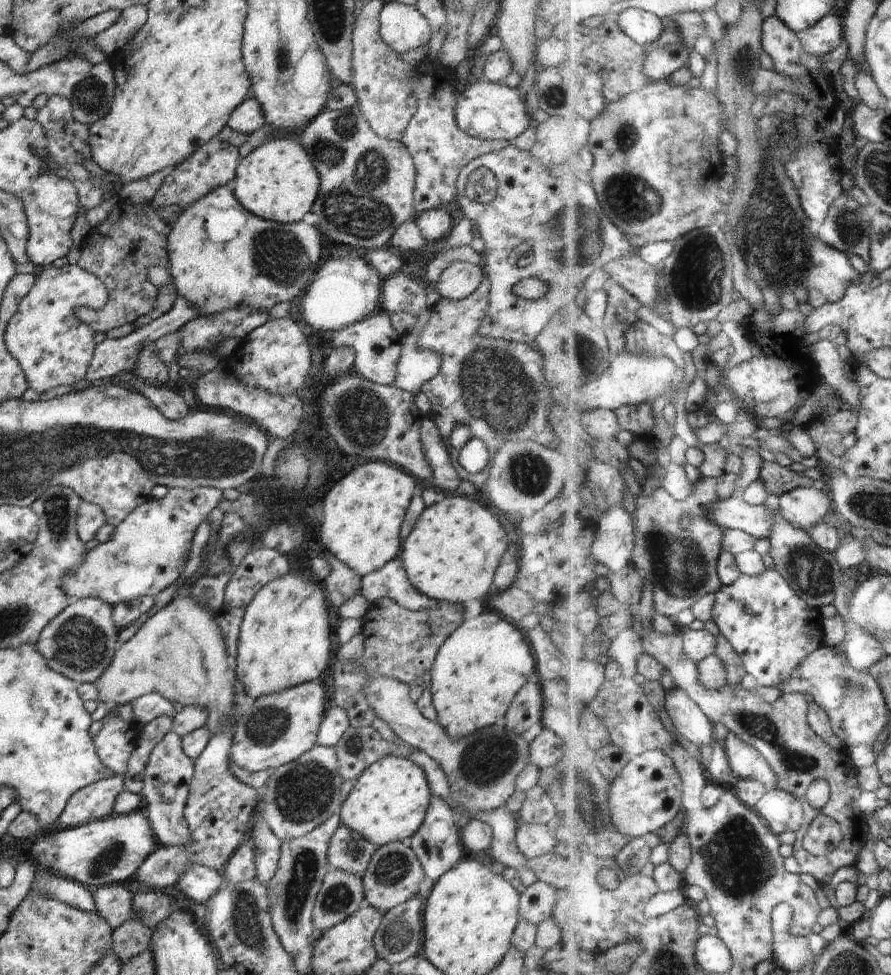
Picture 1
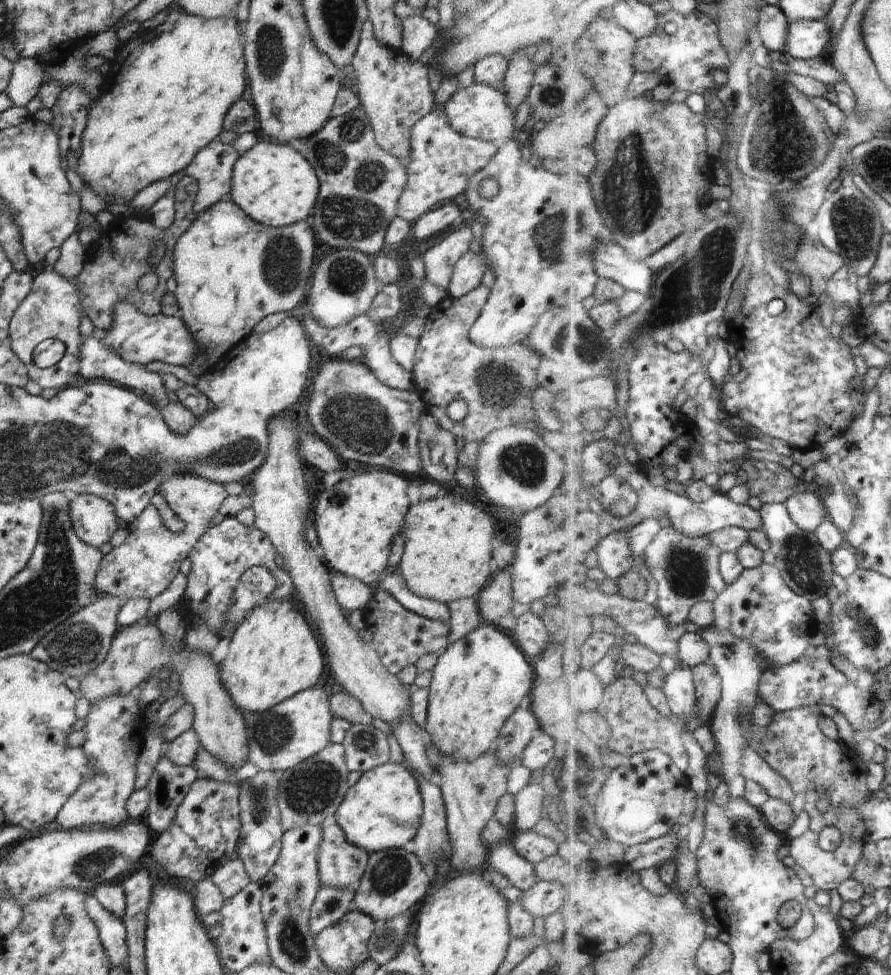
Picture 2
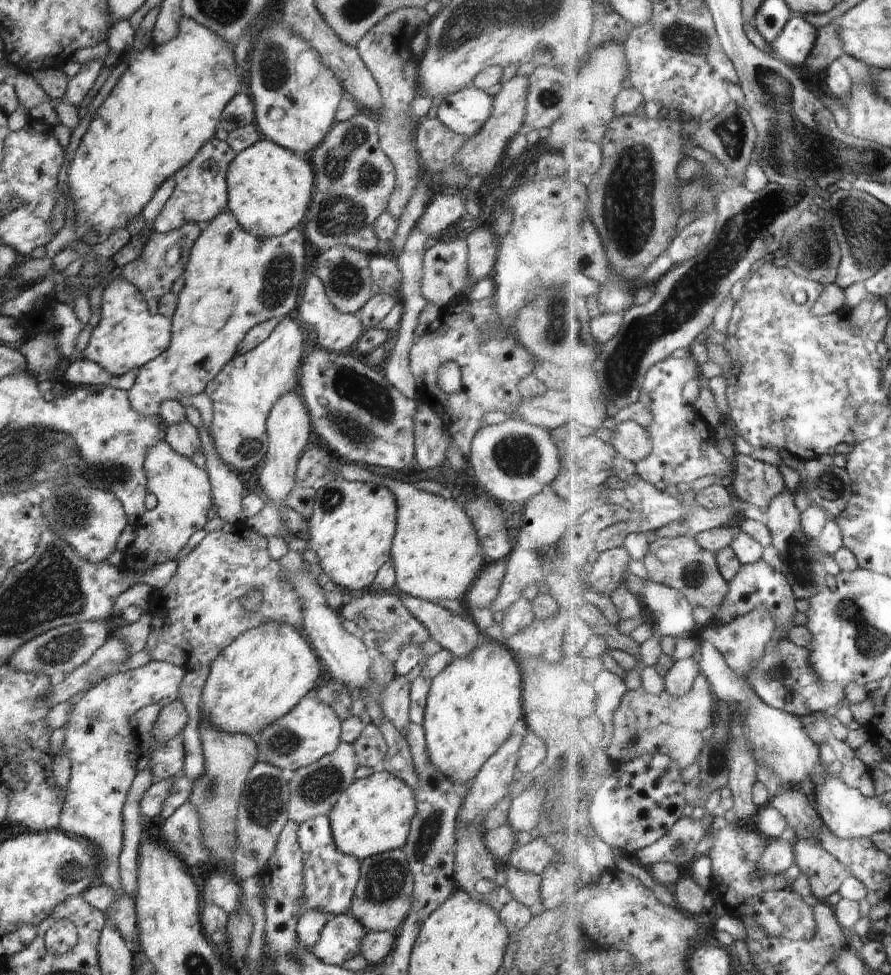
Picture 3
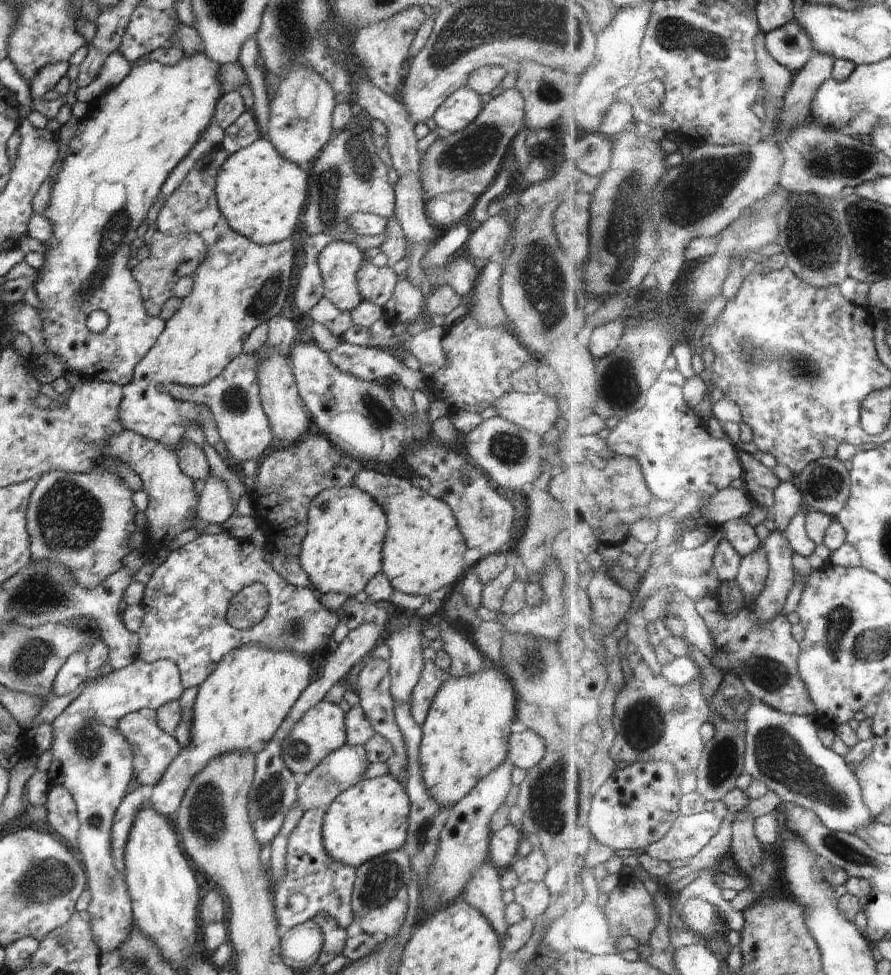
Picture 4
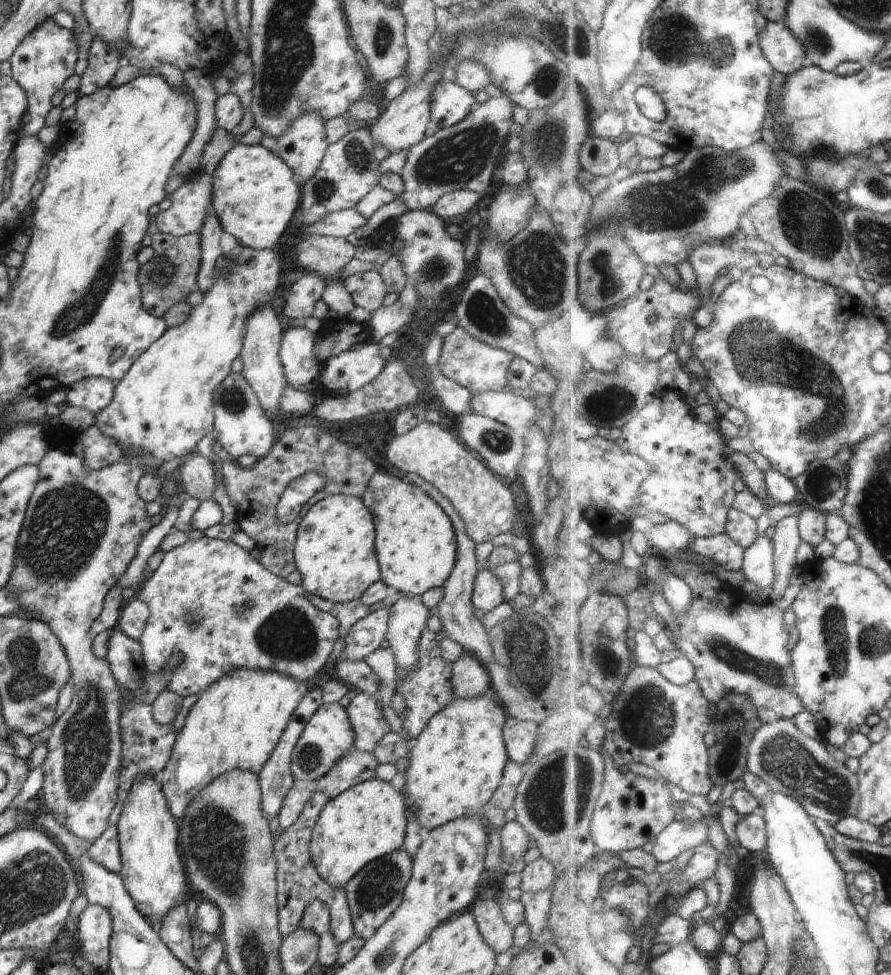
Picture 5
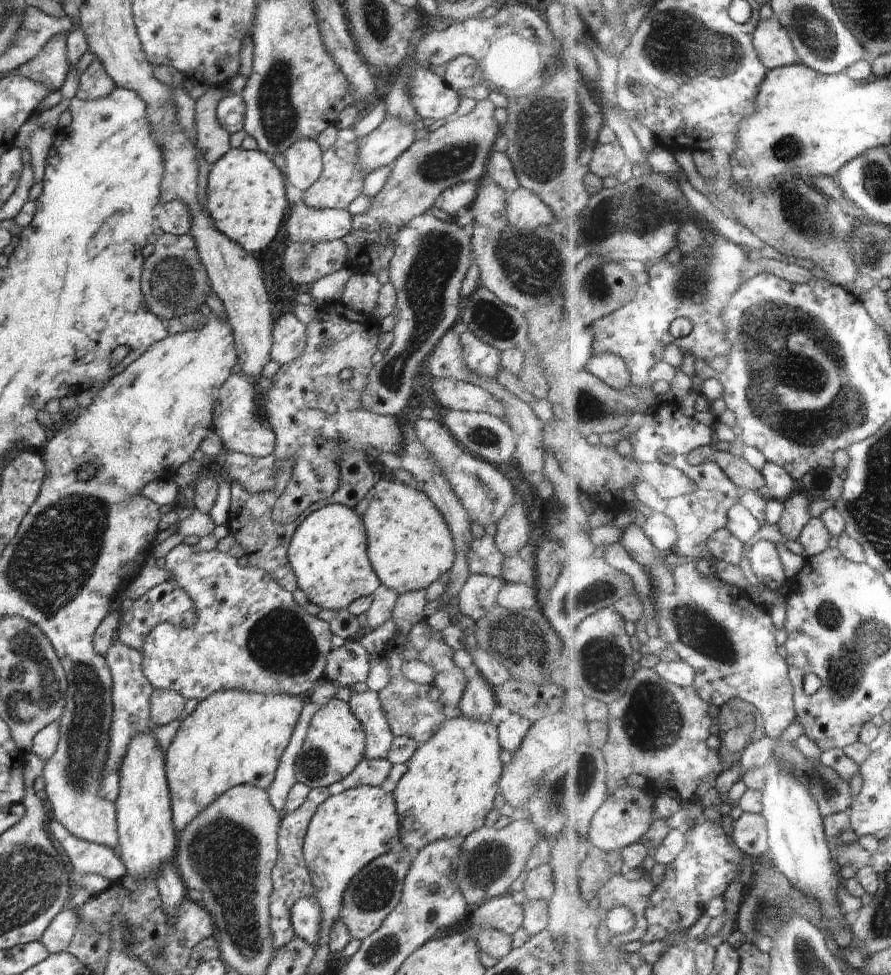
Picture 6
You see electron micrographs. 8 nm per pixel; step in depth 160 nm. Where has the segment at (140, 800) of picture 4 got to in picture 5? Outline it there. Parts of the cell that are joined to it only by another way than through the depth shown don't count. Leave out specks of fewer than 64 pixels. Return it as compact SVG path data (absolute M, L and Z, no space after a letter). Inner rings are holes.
M115 826L108 827L87 849L87 855L106 870L118 874L121 869L119 838Z

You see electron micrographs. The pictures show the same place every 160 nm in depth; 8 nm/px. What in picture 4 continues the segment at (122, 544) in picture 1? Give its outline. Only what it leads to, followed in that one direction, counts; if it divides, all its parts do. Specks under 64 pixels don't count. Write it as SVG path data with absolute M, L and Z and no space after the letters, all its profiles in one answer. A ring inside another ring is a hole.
M122 431L114 437L107 438L103 444L107 456L122 461L139 474L143 490L149 496L145 509L148 525L146 538L141 549L146 554L156 554L161 548L169 548L169 543L190 526L190 520L196 518L199 496L194 491L194 482L180 468L176 452L154 439L147 439L132 431Z

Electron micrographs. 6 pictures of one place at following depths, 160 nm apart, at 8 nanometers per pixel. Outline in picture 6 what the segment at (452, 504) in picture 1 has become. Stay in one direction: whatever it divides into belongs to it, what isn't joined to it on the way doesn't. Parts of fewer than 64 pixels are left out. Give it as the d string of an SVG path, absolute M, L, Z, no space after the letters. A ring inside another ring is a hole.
M378 480L363 500L354 508L363 519L367 538L367 555L382 586L395 590L399 595L412 591L426 590L434 580L452 568L456 560L453 538L436 505L417 488L398 483L396 480Z

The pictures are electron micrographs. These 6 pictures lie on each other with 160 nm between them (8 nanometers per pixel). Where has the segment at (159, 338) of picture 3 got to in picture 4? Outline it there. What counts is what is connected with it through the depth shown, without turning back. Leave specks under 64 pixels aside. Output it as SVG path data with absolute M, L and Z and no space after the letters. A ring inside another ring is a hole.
M204 52L192 55L190 58L182 57L182 60L174 66L164 66L156 61L148 61L146 64L137 64L133 66L131 73L118 86L112 88L107 93L96 98L96 102L90 104L85 117L79 120L79 126L74 138L68 142L66 157L63 159L63 165L58 172L58 178L52 182L49 205L44 210L46 220L52 226L52 237L46 242L46 253L43 254L44 263L41 266L41 275L36 278L33 287L36 296L40 301L41 307L38 311L41 323L44 344L47 349L65 362L65 368L68 372L77 372L82 379L96 379L99 381L108 381L119 384L123 387L132 380L133 370L136 364L146 356L146 353L156 344L158 337L165 329L165 320L160 317L151 317L145 309L141 288L138 282L132 276L131 268L128 267L128 260L135 253L131 245L132 240L136 238L136 230L142 222L147 220L147 214L150 207L159 199L162 185L166 182L168 175L176 168L176 165L190 152L190 149L202 138L206 127L213 120L213 112L216 103L223 95L220 93L221 82L219 82L218 69L220 66L214 64ZM94 310L104 310L109 318L108 326L101 333L94 333L86 327L86 319Z

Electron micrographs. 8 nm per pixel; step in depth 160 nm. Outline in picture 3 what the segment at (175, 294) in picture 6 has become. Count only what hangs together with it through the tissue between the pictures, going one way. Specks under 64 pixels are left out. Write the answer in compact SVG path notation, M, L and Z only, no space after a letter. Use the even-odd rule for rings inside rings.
M185 223L179 229L166 234L154 231L147 236L140 256L124 265L119 277L126 279L142 293L151 315L158 315L158 301L164 294L171 292L174 280L184 274L190 249L200 234L202 231L198 223Z

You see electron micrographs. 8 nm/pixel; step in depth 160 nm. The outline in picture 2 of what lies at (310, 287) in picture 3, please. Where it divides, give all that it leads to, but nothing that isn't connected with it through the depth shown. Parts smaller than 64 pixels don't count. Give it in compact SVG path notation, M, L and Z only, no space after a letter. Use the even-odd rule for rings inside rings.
M308 305L304 307L304 316L300 317L304 326L307 337L314 340L318 346L322 346L326 352L330 352L332 357L339 357L339 355L348 348L358 346L362 348L361 361L367 366L368 370L382 382L385 386L392 389L401 389L404 391L415 391L413 385L413 377L411 372L406 371L400 363L394 359L390 350L390 343L392 335L390 332L384 330L382 322L374 322L372 318L367 315L356 316L354 320L350 320L348 324L342 324L337 328L326 328L322 324L318 324L312 316Z

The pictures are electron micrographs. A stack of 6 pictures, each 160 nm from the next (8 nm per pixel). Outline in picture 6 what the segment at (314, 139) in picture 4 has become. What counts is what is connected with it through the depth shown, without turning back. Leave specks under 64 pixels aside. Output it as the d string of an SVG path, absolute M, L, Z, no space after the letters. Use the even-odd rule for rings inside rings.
M309 138L292 143L284 151L286 182L303 192L320 178L323 169L323 150Z

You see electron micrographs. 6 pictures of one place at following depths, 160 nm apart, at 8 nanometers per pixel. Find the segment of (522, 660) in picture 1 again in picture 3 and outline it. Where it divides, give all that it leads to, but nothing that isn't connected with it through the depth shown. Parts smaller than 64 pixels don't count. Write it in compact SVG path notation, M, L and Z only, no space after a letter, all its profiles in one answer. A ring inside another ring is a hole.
M486 639L468 656L453 659L450 666L432 679L421 724L428 756L436 770L462 787L510 738L512 726L522 716L519 666L507 646Z

